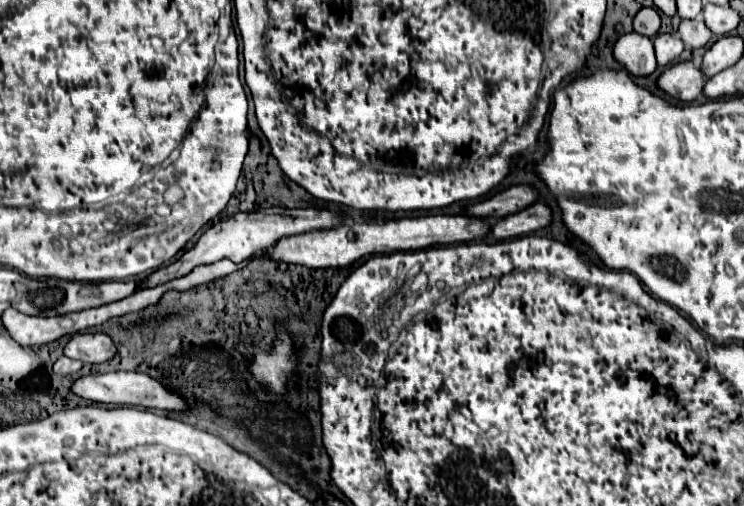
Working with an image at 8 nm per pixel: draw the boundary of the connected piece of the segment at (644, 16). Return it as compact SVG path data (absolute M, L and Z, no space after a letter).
M642 8L634 16L634 32L654 38L658 34L658 28L660 28L660 14L654 8Z

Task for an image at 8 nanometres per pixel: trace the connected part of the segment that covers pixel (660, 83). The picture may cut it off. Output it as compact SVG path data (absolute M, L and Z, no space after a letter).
M678 62L660 74L656 86L670 98L692 102L700 96L704 82L706 78L700 74L700 68L696 68L692 62Z

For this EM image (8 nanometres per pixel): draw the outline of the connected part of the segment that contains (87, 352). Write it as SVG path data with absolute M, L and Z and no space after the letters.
M84 332L70 338L70 342L64 346L64 354L84 364L102 364L116 354L116 346L110 336L102 332Z

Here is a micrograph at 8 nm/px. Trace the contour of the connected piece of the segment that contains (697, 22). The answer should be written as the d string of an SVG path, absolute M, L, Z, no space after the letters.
M700 18L694 20L682 20L680 28L678 28L680 40L688 46L688 48L702 48L708 44L710 40L710 30L706 28L706 24L702 24Z

